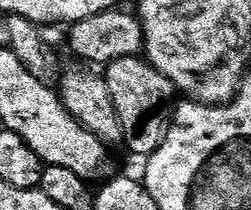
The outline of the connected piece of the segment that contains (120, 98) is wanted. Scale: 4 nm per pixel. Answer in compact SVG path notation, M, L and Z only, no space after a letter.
M137 57L113 61L104 70L103 76L123 127L124 148L129 148L140 159L148 159L163 143L165 133L171 128L171 114L175 108L173 85L162 73L155 71L148 60Z

